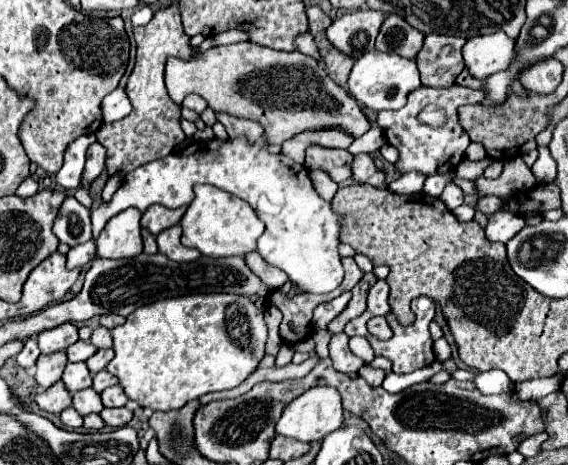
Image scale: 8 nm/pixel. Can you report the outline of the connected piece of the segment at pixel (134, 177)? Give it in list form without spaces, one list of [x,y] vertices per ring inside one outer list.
[[[232,139],[228,141],[212,141],[204,147],[198,147],[198,143],[190,143],[182,153],[170,153],[162,159],[150,161],[140,165],[138,169],[130,171],[118,191],[114,193],[110,203],[100,205],[98,209],[91,211],[91,223],[94,227],[94,239],[102,231],[102,227],[112,219],[114,215],[122,213],[128,207],[136,207],[140,213],[144,213],[150,205],[160,203],[168,209],[176,209],[182,205],[190,205],[194,199],[194,185],[208,183],[218,189],[224,189],[240,199],[244,199],[256,215],[266,223],[266,231],[258,239],[258,253],[274,267],[286,271],[290,281],[298,285],[304,293],[328,293],[336,289],[336,285],[344,279],[344,269],[340,263],[340,229],[342,229],[342,215],[338,215],[328,201],[324,201],[318,191],[312,185],[312,179],[308,175],[308,169],[304,165],[296,165],[290,157],[282,153],[270,153],[266,143],[252,143],[252,145],[236,145],[232,147]]]

